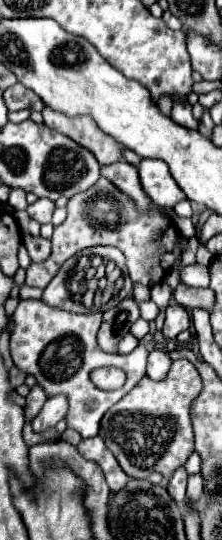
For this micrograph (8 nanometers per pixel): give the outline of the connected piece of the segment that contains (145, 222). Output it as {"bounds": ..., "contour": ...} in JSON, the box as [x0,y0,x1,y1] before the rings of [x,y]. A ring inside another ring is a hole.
{"bounds":[26,177,182,289],"contour":[[[100,177],[98,183],[90,187],[90,191],[82,191],[70,197],[66,209],[68,209],[66,221],[54,227],[50,259],[42,263],[32,263],[28,267],[26,285],[44,289],[56,275],[56,269],[68,257],[72,257],[80,249],[94,245],[118,247],[126,255],[126,265],[130,269],[132,283],[140,283],[144,287],[154,287],[162,283],[162,279],[168,275],[168,271],[182,255],[180,233],[176,231],[174,223],[164,215],[164,211],[158,205],[152,205],[146,213],[140,213],[138,207],[134,207],[134,199],[122,195],[122,191],[118,191],[114,183],[106,181],[106,177]]]}

